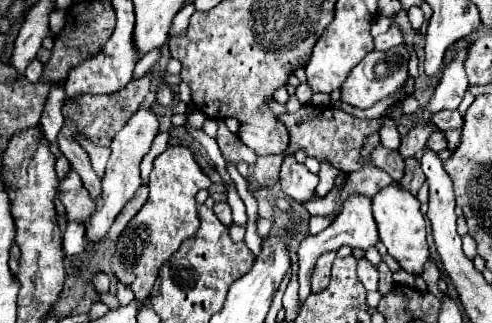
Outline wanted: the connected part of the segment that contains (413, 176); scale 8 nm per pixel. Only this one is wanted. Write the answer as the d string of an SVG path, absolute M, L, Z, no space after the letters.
M406 158L404 160L404 178L398 180L396 184L416 196L416 192L420 190L420 186L424 182L426 182L426 176L424 176L424 172L420 168L420 162L414 160L414 158Z

